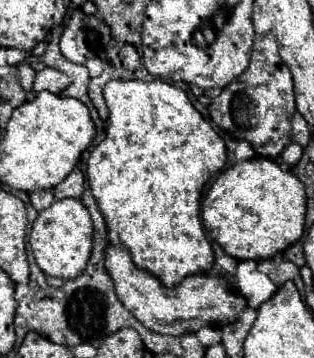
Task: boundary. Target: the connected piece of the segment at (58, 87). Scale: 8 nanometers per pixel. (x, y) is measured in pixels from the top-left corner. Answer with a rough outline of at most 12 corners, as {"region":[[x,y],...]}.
{"region":[[43,68],[33,82],[33,94],[61,94],[69,78],[55,68]]}

